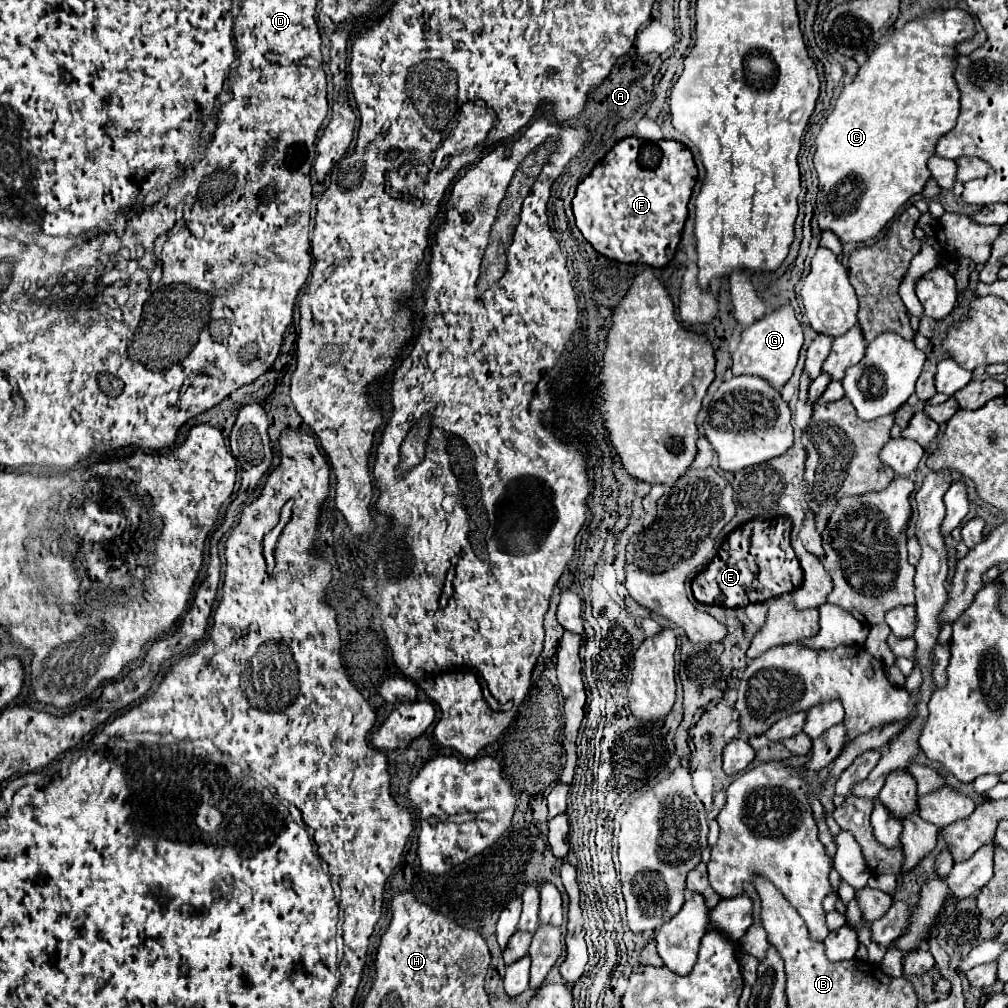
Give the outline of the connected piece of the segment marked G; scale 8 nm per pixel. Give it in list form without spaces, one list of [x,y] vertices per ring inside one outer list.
[[[790,306],[776,308],[774,312],[766,314],[764,318],[760,318],[758,322],[754,322],[752,326],[742,330],[740,344],[732,352],[732,374],[734,376],[740,376],[740,374],[760,376],[766,382],[770,382],[772,388],[780,390],[792,376],[802,342],[804,342],[802,324],[796,318],[794,310]]]

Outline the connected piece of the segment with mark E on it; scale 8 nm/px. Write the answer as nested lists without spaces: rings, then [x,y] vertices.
[[[790,518],[752,520],[736,528],[720,546],[716,558],[692,580],[694,598],[702,604],[718,604],[726,608],[744,608],[754,602],[792,592],[802,582],[802,568],[790,546]]]

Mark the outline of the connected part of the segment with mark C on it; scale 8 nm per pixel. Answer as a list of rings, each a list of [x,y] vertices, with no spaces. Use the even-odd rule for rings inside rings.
[[[948,8],[948,10],[926,10],[920,18],[916,20],[910,20],[906,22],[900,30],[894,30],[888,40],[884,44],[880,44],[870,56],[868,60],[860,66],[856,78],[852,84],[844,86],[832,112],[828,114],[826,122],[822,124],[822,130],[818,132],[816,136],[816,154],[814,154],[814,168],[818,172],[818,180],[820,180],[820,192],[818,192],[818,210],[820,210],[820,216],[818,216],[818,222],[820,222],[820,228],[822,230],[832,230],[842,242],[864,242],[868,238],[874,238],[890,218],[894,218],[894,214],[898,212],[900,206],[904,206],[912,196],[916,196],[918,192],[922,192],[926,180],[930,178],[930,170],[926,166],[928,158],[934,156],[934,148],[936,148],[936,142],[954,128],[956,124],[956,118],[958,118],[958,112],[960,112],[960,90],[956,86],[956,80],[954,80],[954,70],[956,70],[956,46],[964,40],[970,40],[972,36],[976,34],[976,28],[974,28],[974,18],[966,12],[966,10],[960,10],[960,8]]]

